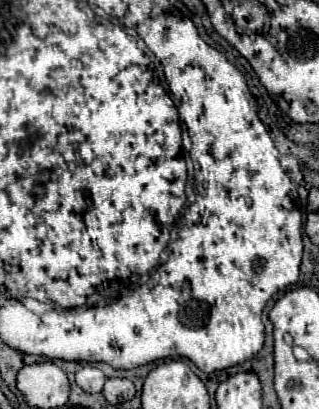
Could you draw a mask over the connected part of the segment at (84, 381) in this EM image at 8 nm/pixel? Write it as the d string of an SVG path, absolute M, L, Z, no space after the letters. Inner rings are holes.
M85 365L75 375L77 385L87 393L99 393L103 389L103 385L105 385L105 379L107 377L103 375L103 371L99 367L93 367L93 365Z

